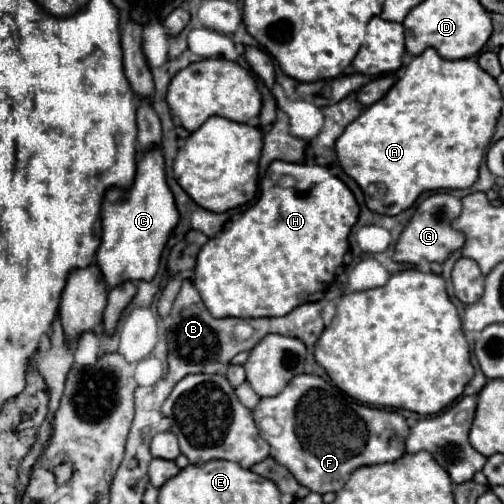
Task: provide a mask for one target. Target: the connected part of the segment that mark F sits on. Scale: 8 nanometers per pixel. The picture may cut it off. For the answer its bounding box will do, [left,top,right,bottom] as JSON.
[252,374,408,494]

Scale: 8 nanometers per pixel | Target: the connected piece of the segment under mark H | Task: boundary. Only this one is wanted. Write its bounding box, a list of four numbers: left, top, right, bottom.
[194,162,358,318]

